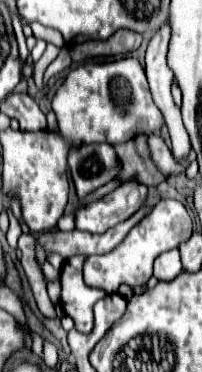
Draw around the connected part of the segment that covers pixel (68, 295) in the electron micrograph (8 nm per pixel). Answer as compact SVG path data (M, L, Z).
M74 255L66 259L62 273L60 273L60 283L62 283L62 309L66 315L70 315L76 321L76 329L80 333L90 333L92 331L92 307L98 299L106 297L102 289L88 287L82 279L82 269L84 269L84 255Z

